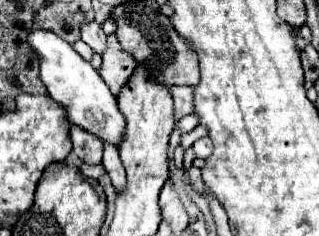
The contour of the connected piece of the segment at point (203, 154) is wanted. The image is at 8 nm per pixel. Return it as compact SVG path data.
M201 138L193 144L193 150L195 150L197 158L209 158L213 152L213 142L209 138Z

